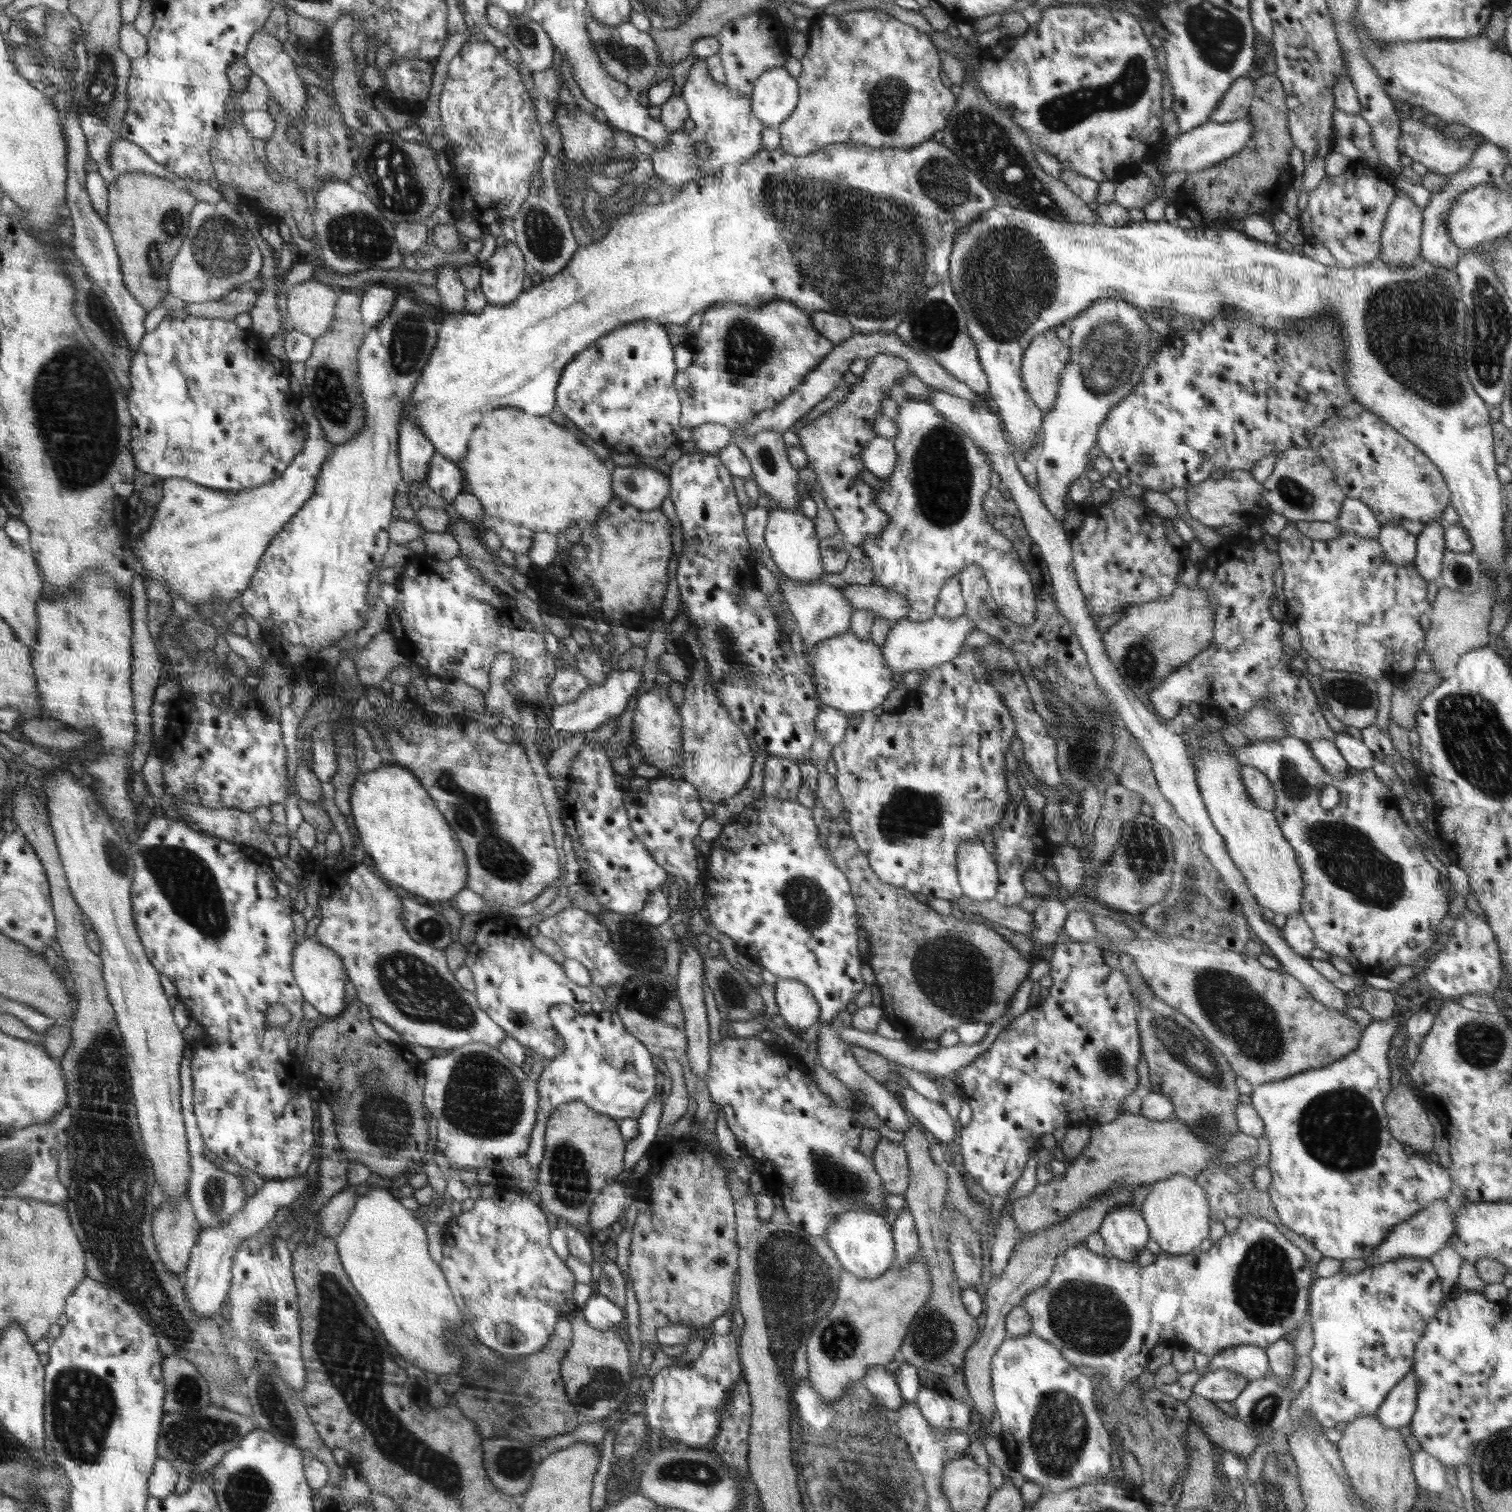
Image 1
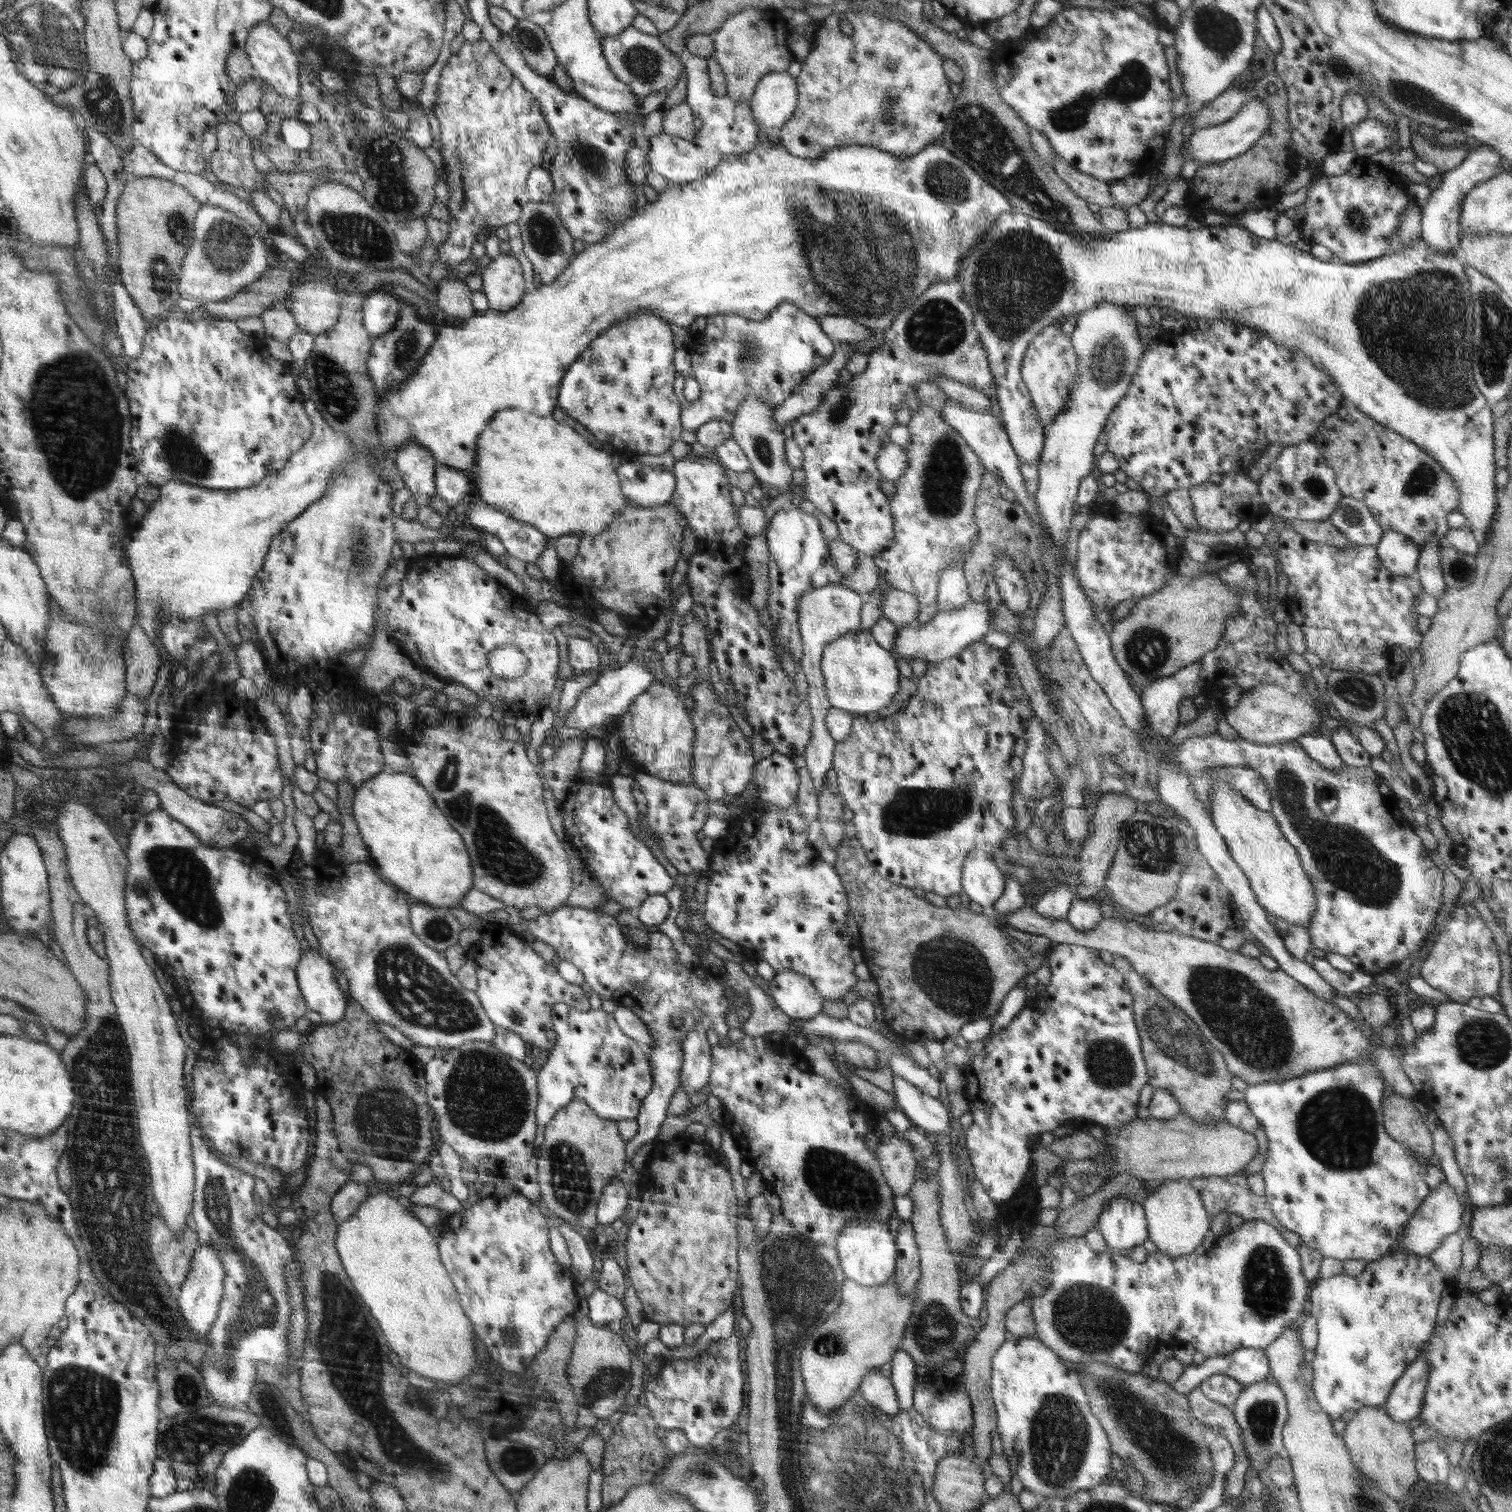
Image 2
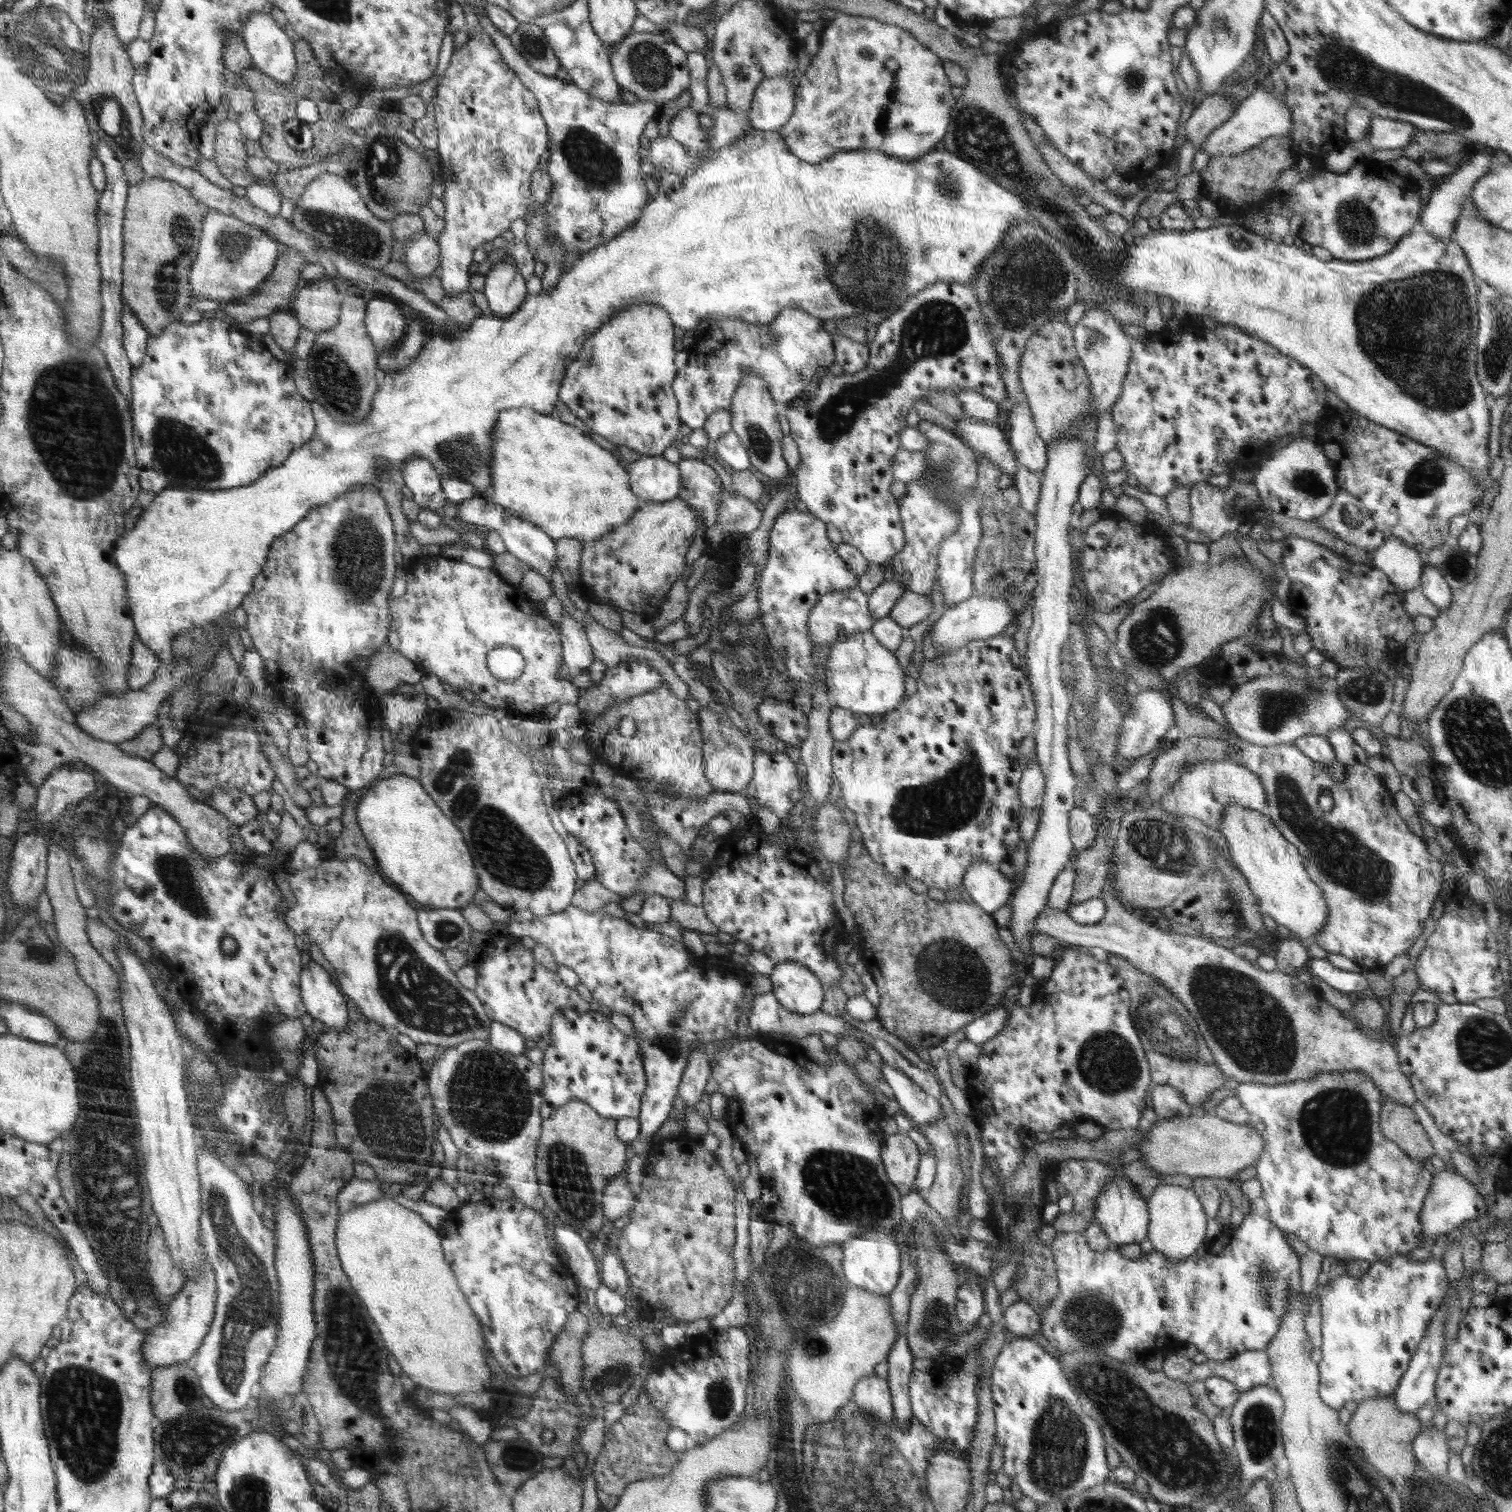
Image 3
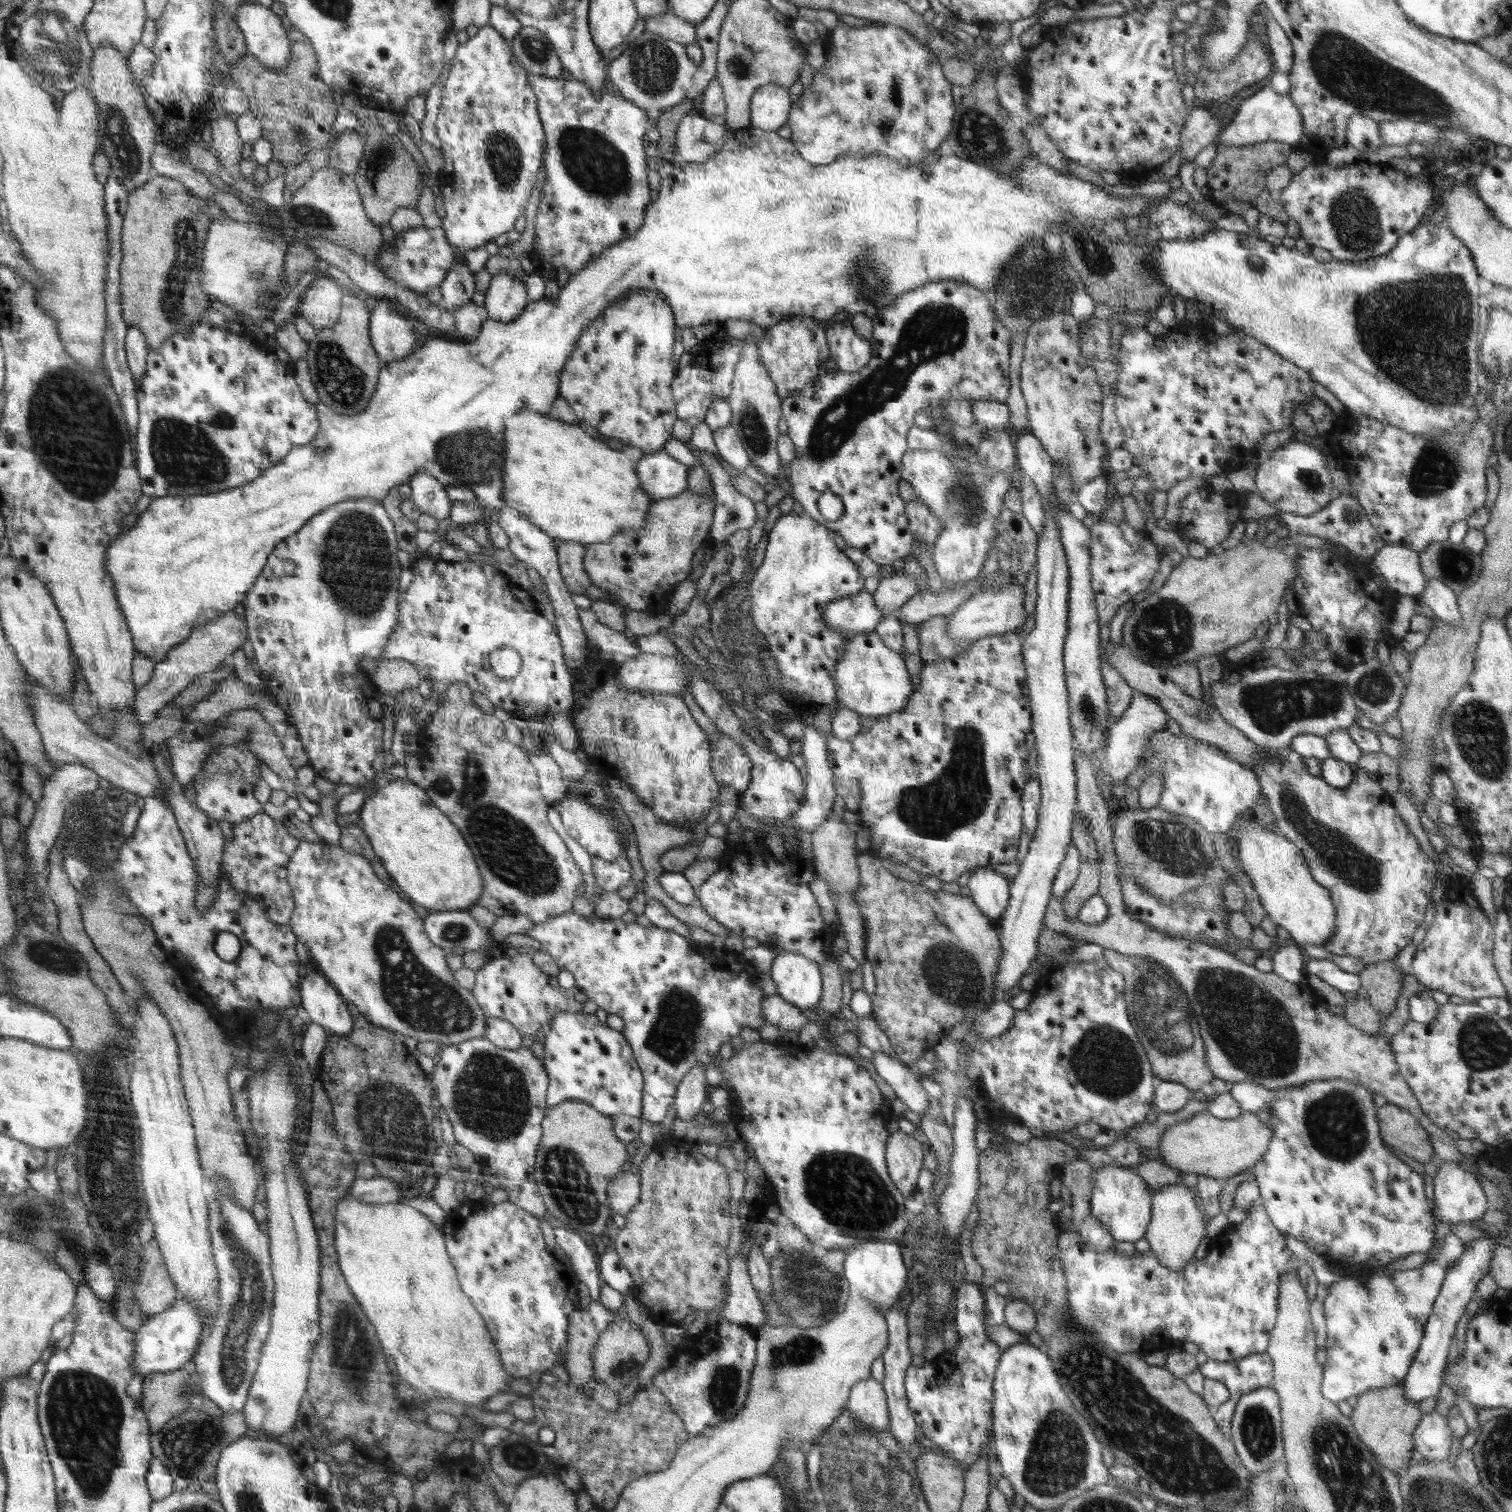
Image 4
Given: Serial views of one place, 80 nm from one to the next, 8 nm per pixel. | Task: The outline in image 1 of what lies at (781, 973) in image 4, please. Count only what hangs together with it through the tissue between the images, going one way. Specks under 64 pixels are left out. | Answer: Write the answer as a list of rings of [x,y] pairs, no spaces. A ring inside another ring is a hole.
[[[777,977],[774,986],[780,1017],[796,1037],[799,1037],[798,1031],[805,1031],[820,1020],[819,1002],[806,983],[795,978]]]

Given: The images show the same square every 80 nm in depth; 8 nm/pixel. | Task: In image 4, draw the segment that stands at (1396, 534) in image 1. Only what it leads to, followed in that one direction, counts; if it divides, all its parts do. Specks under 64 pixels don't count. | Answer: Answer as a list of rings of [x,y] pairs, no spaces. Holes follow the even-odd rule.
[[[1385,544],[1372,561],[1387,586],[1398,597],[1421,597],[1427,586],[1418,552],[1398,544]]]

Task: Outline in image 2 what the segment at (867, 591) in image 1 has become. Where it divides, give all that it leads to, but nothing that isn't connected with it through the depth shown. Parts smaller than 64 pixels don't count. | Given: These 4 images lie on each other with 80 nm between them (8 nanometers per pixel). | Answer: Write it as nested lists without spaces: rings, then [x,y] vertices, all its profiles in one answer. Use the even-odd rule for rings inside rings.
[[[892,589],[886,592],[884,600],[881,601],[882,617],[891,620],[899,627],[915,624],[919,604],[914,595],[900,590]]]

